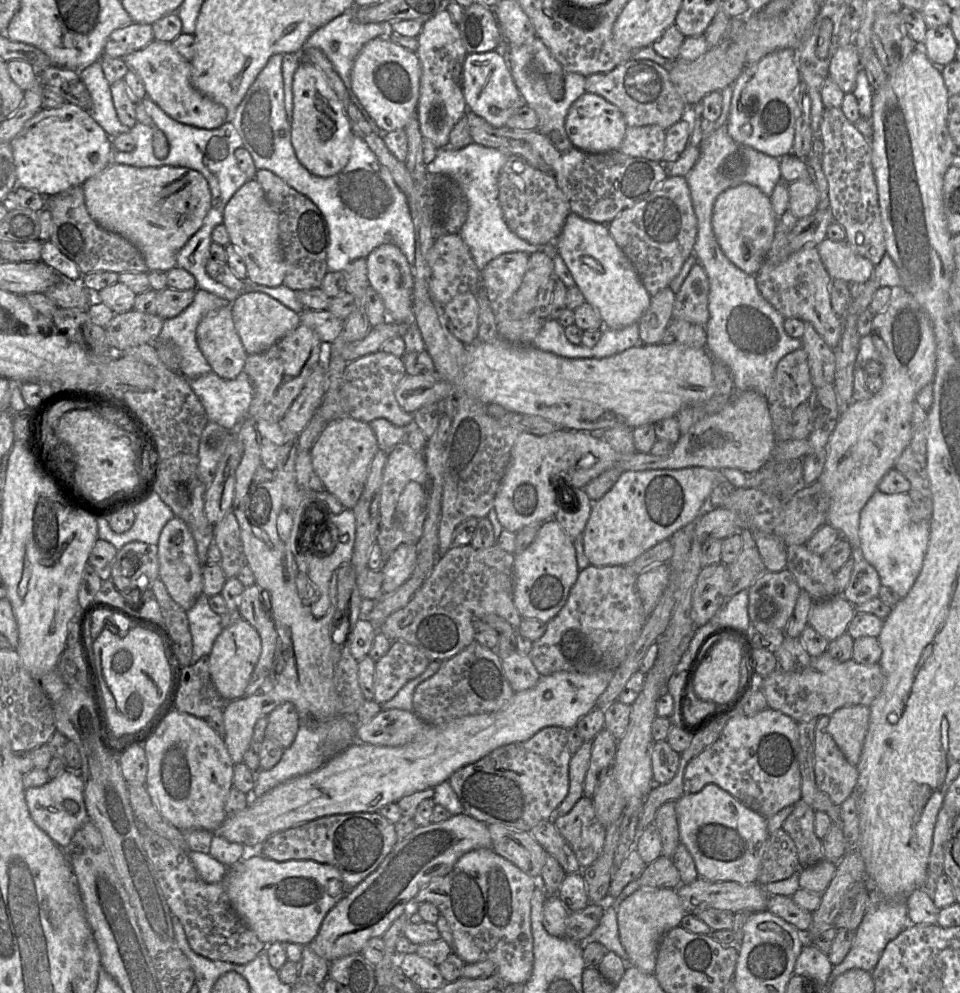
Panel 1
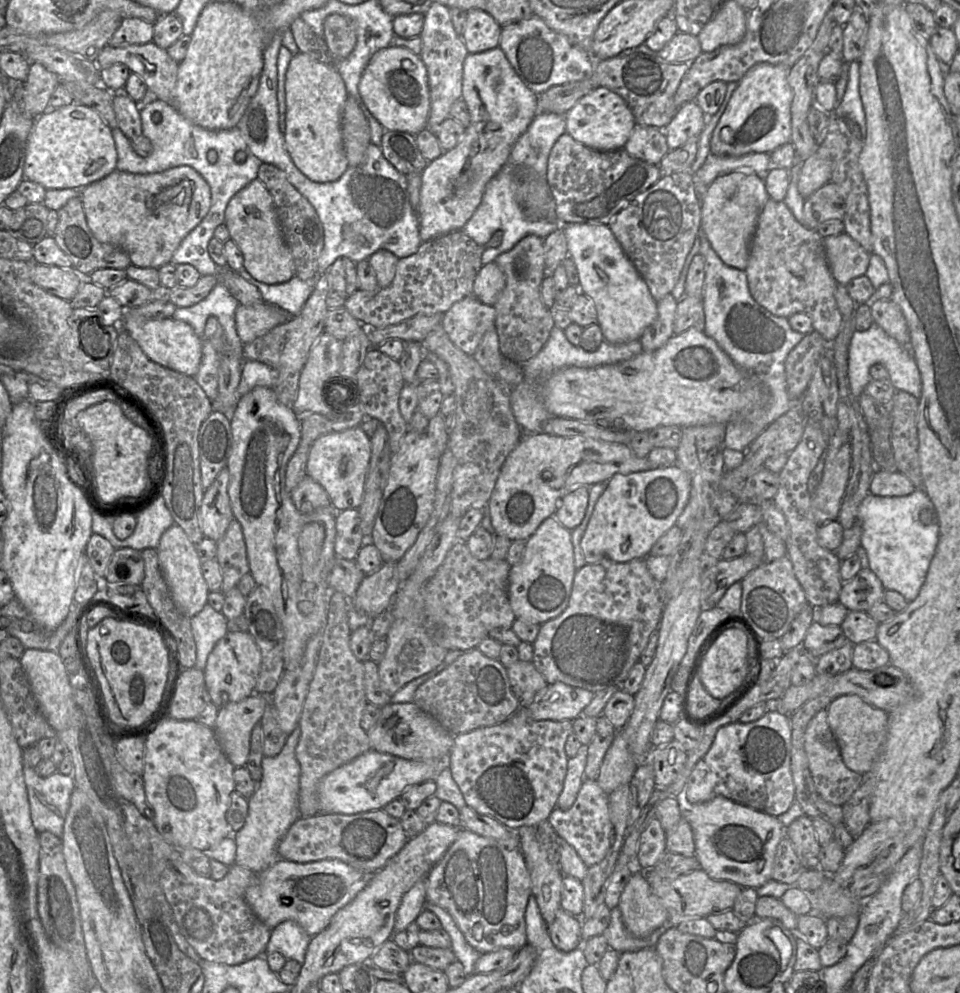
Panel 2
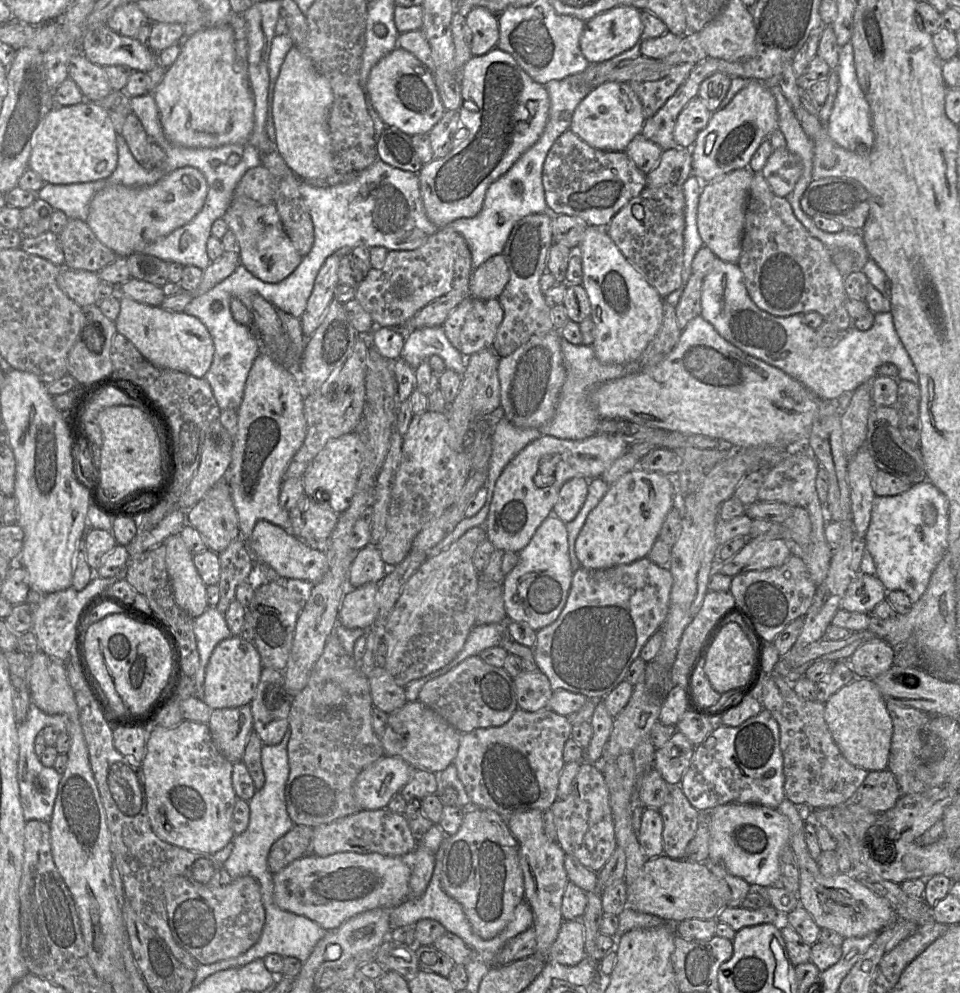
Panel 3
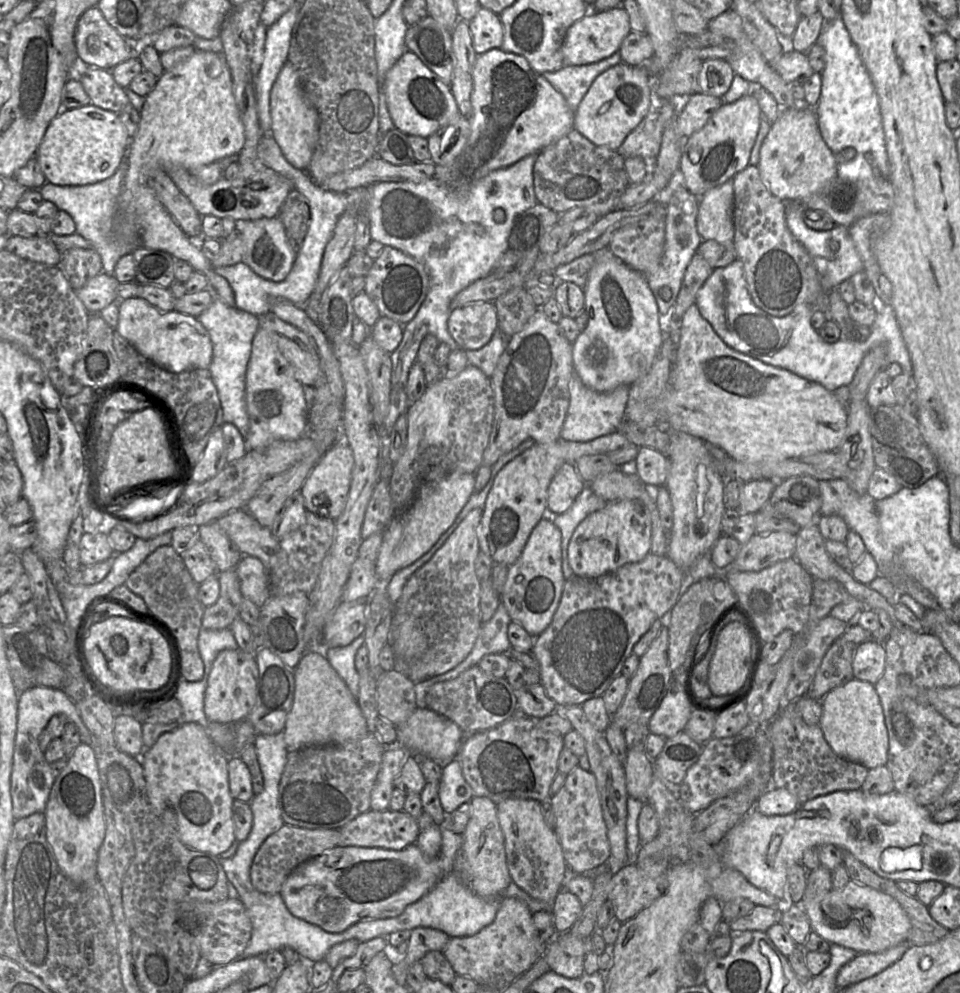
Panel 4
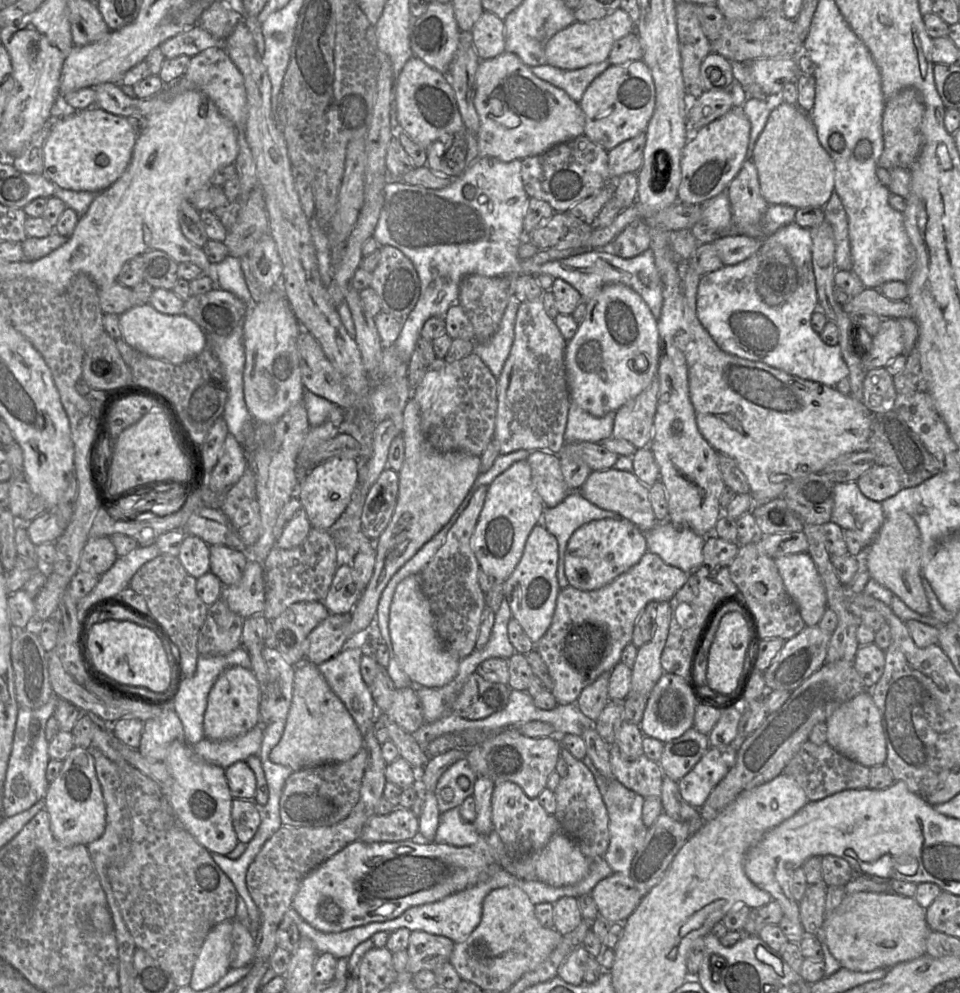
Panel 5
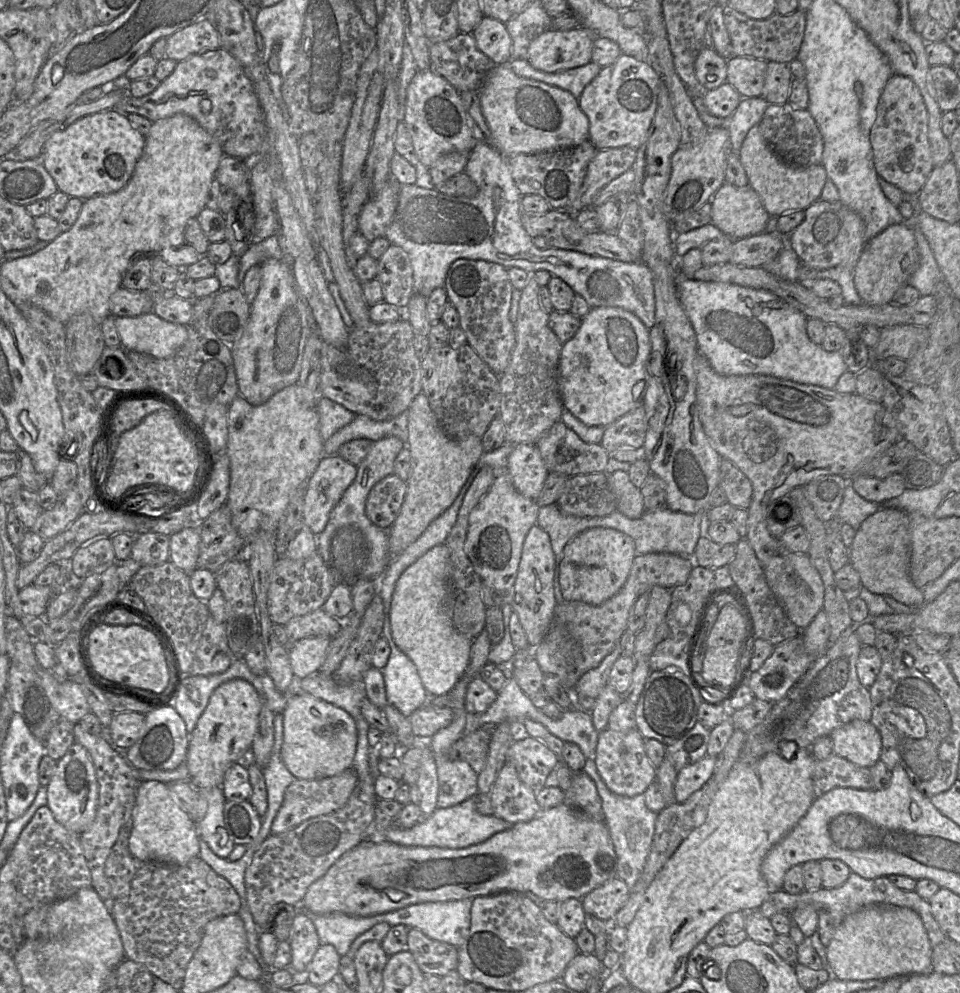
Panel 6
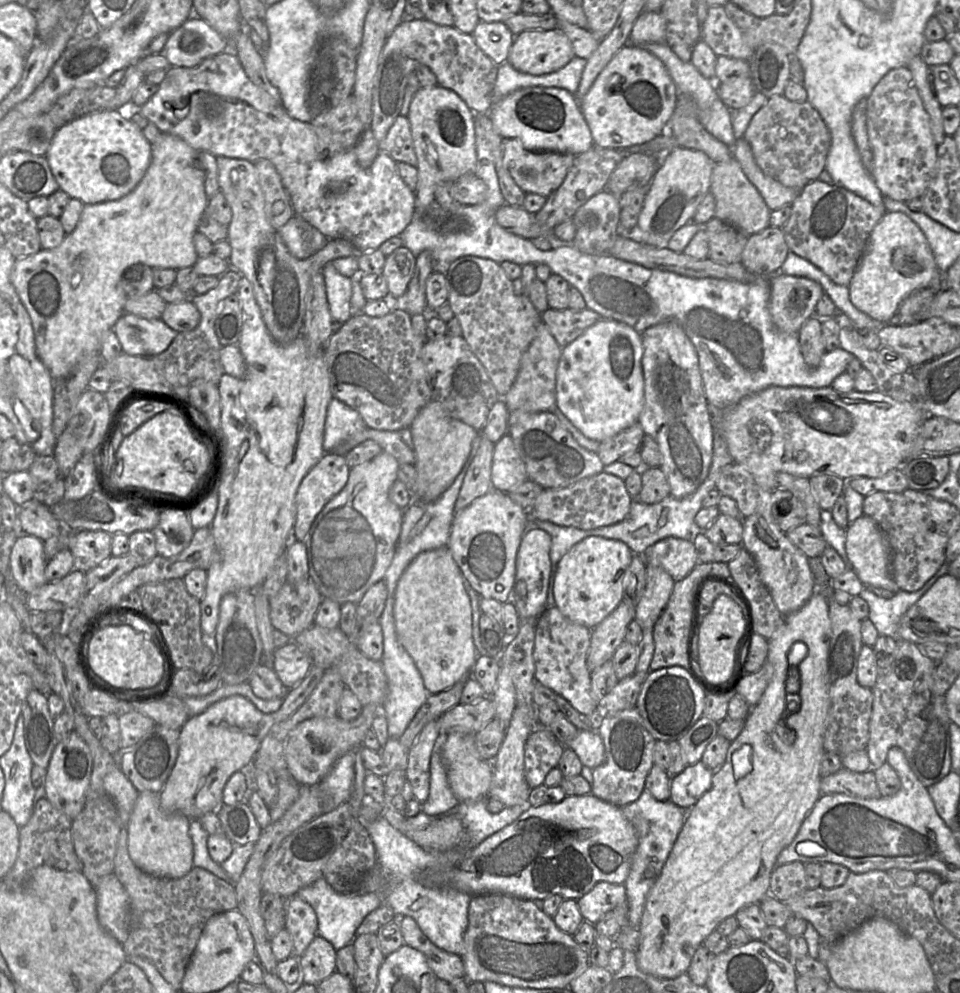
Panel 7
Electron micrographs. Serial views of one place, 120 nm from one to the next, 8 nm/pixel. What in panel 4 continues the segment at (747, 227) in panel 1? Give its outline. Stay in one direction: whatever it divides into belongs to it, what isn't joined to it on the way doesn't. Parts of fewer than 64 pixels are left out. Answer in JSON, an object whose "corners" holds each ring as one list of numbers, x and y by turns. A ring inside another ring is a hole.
{"corners":[[733,179,700,197,696,225,702,240,734,241,733,206]]}

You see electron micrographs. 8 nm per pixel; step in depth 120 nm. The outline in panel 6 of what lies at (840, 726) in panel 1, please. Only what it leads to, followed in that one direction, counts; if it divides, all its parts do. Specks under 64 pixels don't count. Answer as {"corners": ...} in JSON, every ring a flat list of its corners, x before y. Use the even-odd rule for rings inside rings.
{"corners":[[853,720,829,736,833,752,858,766,870,768,880,760,881,735,870,721]]}

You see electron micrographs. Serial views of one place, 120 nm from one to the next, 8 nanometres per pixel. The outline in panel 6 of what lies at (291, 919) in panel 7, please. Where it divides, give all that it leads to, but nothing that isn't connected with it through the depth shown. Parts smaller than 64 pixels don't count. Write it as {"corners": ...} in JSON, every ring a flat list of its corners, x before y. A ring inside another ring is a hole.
{"corners":[[302,909,294,917,288,942,292,954,290,969,296,975,305,975,321,943,312,921]]}

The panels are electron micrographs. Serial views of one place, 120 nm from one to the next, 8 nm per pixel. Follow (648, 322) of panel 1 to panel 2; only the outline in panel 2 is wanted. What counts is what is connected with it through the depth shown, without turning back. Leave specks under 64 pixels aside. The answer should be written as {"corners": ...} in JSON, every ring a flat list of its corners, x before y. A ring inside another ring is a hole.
{"corners":[[672,292,664,296,657,303,657,317,643,332,640,341,642,350,652,352,667,343,674,336,674,321,678,301]]}

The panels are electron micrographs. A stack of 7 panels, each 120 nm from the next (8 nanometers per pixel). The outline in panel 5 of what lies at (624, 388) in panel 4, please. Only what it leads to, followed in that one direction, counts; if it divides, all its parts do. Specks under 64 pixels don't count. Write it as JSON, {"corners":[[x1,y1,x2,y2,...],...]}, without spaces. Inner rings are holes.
{"corners":[[571,401,564,438,567,443,598,443,612,437,616,411,595,417]]}

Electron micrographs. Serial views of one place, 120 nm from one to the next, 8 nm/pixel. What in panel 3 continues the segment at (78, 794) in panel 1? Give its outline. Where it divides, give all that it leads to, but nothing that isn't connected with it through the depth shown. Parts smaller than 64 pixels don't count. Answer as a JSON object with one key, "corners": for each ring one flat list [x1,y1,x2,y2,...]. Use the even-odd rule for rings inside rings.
{"corners":[[33,702,30,704,27,717,18,725,18,784,20,791,20,802,25,821,42,820,50,822,53,814,54,804,57,797,58,786,61,776,53,767,45,767,36,755,34,742,36,736,47,726,55,727,60,733,67,732,67,724,63,716,47,714,39,709]]}

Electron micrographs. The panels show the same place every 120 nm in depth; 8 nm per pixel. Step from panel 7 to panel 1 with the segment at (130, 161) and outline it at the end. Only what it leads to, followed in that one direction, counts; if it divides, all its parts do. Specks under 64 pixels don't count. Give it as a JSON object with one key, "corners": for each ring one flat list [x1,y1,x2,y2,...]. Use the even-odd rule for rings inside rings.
{"corners":[[68,102,55,108,42,108,10,144,17,186,38,192,46,198,84,184,113,163,112,138,87,110]]}

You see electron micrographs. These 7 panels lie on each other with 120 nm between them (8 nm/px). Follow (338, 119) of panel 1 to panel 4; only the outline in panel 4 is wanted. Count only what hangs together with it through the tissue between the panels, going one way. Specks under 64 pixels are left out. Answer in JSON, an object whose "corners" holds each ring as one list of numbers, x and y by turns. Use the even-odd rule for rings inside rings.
{"corners":[[287,61,270,90,271,131,285,159,295,168,307,171,319,137,319,114,306,97,298,73]]}

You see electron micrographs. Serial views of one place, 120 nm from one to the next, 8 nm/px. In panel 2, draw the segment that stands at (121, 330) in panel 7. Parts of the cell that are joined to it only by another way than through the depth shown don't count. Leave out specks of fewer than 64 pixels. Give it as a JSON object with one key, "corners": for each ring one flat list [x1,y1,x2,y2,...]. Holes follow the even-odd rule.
{"corners":[[124,315,120,328,126,331,153,362,186,376,195,376,202,357,202,342,186,322,170,318,148,320,142,316]]}

